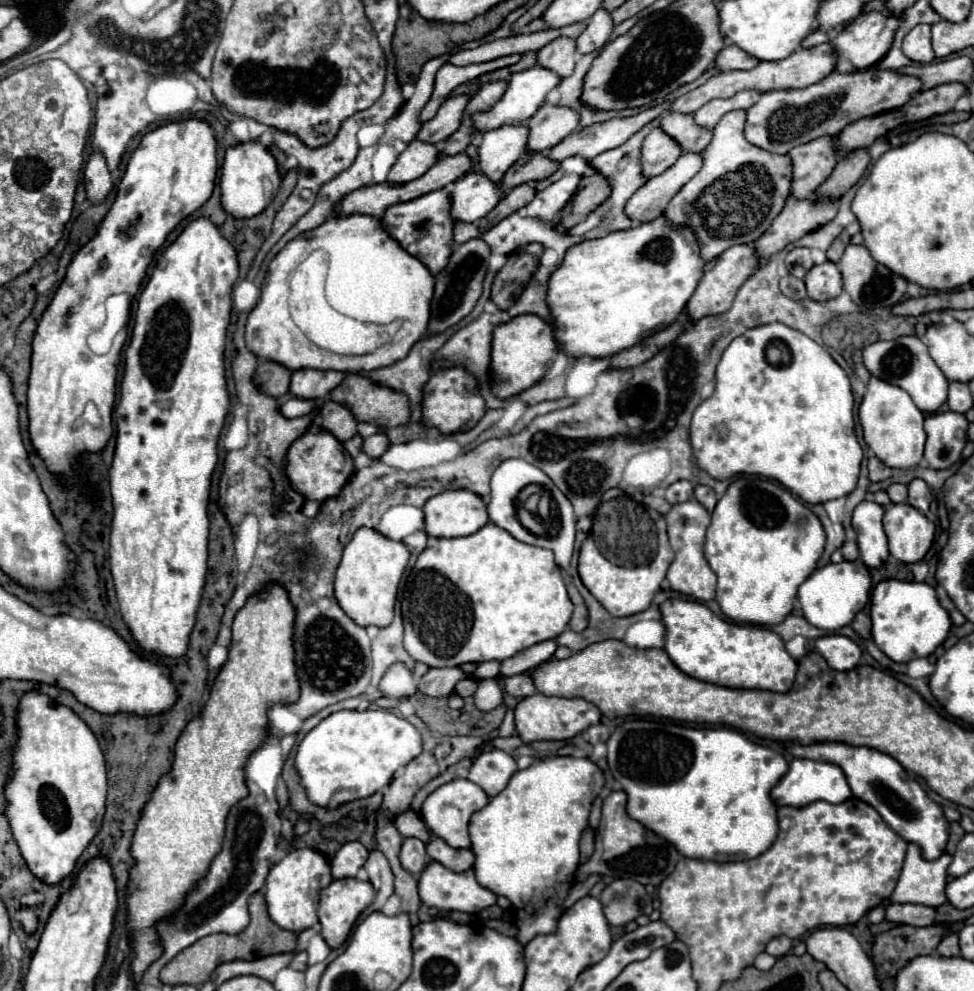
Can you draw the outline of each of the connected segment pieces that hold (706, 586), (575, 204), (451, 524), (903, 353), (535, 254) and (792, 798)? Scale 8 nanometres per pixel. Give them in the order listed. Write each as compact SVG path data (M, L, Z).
M690 499L682 505L674 505L666 513L666 523L668 523L670 545L676 555L668 569L668 575L666 575L666 579L670 581L671 589L678 593L684 593L684 595L690 595L698 601L712 601L716 595L716 575L710 569L708 561L704 559L704 551L702 551L706 527L710 525L710 513L696 499Z
M602 173L582 177L576 195L572 197L572 215L564 217L560 225L566 229L584 221L596 207L600 207L610 195L610 181Z
M468 489L434 495L424 505L426 533L432 537L472 535L488 523L486 503Z
M904 335L894 341L876 341L864 347L862 361L864 361L864 367L870 371L870 375L910 393L912 401L924 413L938 411L938 407L946 401L948 379L944 377L940 367L928 355L928 347L916 335Z
M530 243L508 257L506 265L498 271L492 285L492 301L498 305L498 309L510 309L518 301L518 297L522 295L522 289L526 289L528 281L532 279L540 263L542 251L544 251L544 245Z
M794 759L790 763L788 773L770 791L770 797L778 807L780 805L804 807L804 805L814 803L814 801L842 803L850 795L852 795L850 787L846 785L846 777L842 777L842 769L838 769L838 765L830 765L830 763L822 763L822 761L810 761L810 759Z

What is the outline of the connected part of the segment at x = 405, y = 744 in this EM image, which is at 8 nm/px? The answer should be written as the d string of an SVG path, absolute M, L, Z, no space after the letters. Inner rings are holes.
M366 709L366 711L338 711L316 725L298 745L294 767L300 775L300 783L308 799L320 807L336 809L338 805L364 799L380 791L392 781L398 767L410 763L422 751L422 737L412 723L394 715L386 709Z

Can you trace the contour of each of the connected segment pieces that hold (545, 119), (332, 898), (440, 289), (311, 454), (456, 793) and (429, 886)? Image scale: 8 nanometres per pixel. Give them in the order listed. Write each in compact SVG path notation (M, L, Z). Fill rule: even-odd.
M542 105L538 113L530 119L530 141L528 149L542 153L544 149L552 149L568 137L574 129L578 129L580 113L572 107L564 105Z
M336 879L322 891L318 919L322 925L322 937L332 949L348 939L360 911L364 911L374 897L372 885L358 879Z
M470 239L462 245L458 245L448 261L448 265L436 275L436 289L432 299L432 317L430 317L430 333L446 331L448 327L462 321L476 305L476 301L482 295L482 283L488 271L488 259L490 259L490 247L484 239Z
M320 429L318 433L306 433L288 451L288 465L286 475L294 489L302 493L306 499L324 501L330 497L336 497L342 487L348 483L350 475L354 473L354 461L350 453L344 449L344 445L326 429Z
M452 779L444 785L440 785L438 789L434 789L426 801L420 807L420 815L424 819L424 823L428 825L428 829L444 839L450 847L462 849L462 847L470 847L470 837L468 837L468 821L472 817L472 813L476 813L478 809L482 809L488 803L488 797L484 793L482 787L474 785L468 779Z
M430 861L424 871L420 873L420 881L418 881L418 893L420 899L426 907L436 907L440 911L464 911L464 913L478 913L490 905L496 903L496 895L478 885L474 871L468 869L466 873L454 873L450 869L446 869L444 865L440 865L438 861Z

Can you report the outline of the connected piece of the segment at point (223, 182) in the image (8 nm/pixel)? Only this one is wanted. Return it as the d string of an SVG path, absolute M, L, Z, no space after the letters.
M256 141L226 149L220 177L220 191L222 191L222 209L228 215L232 215L234 219L248 219L262 213L278 193L278 187L280 187L278 165L268 149L260 147Z

